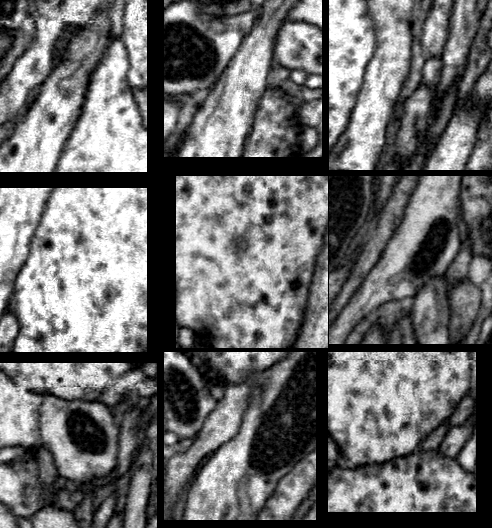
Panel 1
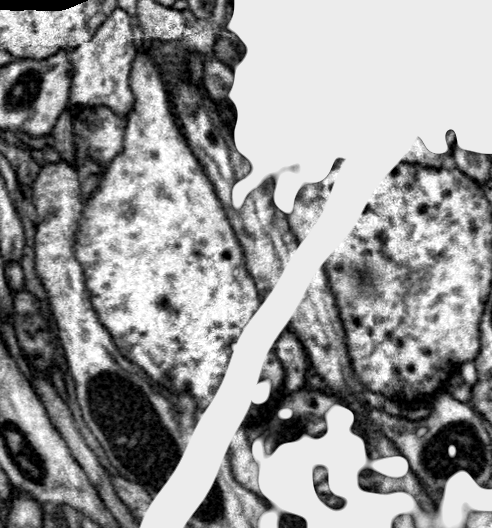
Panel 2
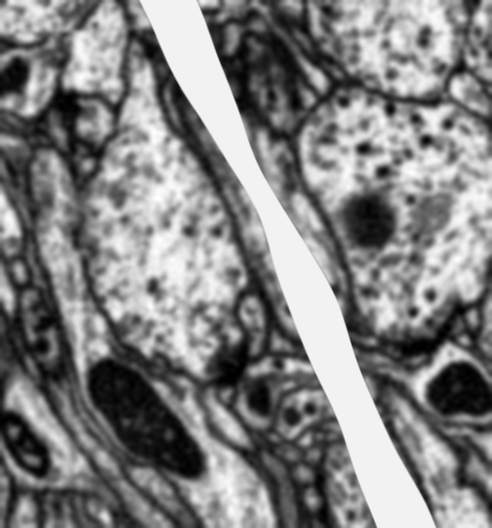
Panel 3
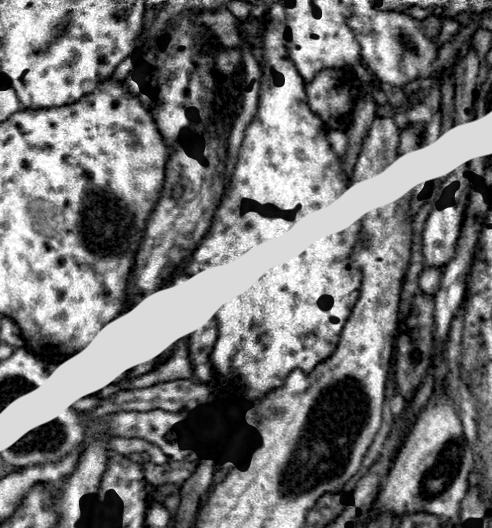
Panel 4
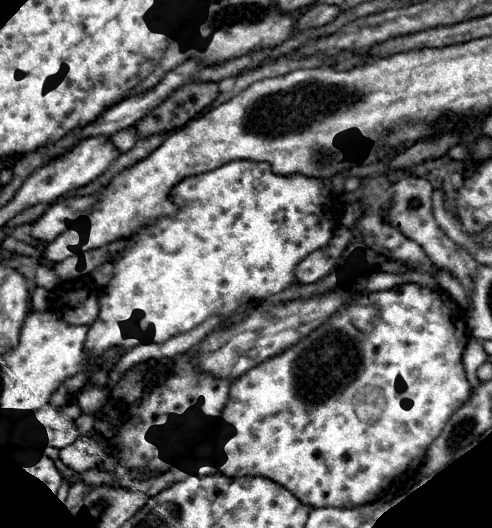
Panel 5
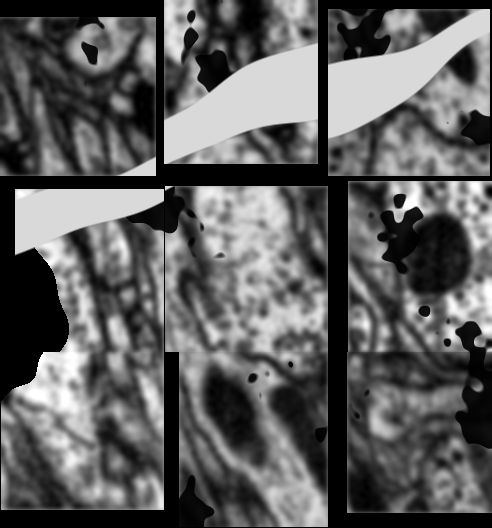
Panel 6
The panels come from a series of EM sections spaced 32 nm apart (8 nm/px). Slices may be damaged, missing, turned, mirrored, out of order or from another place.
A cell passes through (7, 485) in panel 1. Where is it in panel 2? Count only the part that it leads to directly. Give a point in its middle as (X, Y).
(97, 133)

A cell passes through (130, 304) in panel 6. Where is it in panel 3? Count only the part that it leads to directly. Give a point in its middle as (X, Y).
(19, 272)

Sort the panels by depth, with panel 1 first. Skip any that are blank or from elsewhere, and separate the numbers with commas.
1, 2, 3, 4, 5, 6

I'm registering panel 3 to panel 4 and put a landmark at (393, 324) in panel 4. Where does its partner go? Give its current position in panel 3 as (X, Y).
(60, 315)

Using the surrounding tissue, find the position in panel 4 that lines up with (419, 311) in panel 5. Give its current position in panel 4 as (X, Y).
(77, 328)

